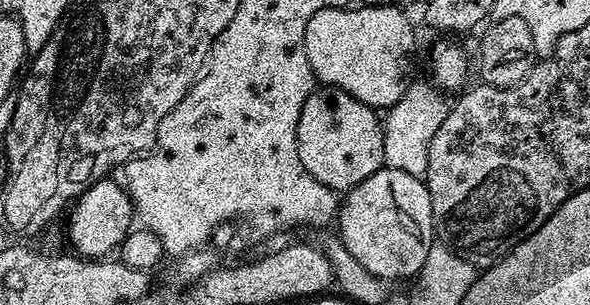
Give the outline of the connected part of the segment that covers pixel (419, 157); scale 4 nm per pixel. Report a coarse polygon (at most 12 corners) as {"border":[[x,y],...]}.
{"border":[[411,82],[384,115],[385,166],[425,176],[448,110]]}

